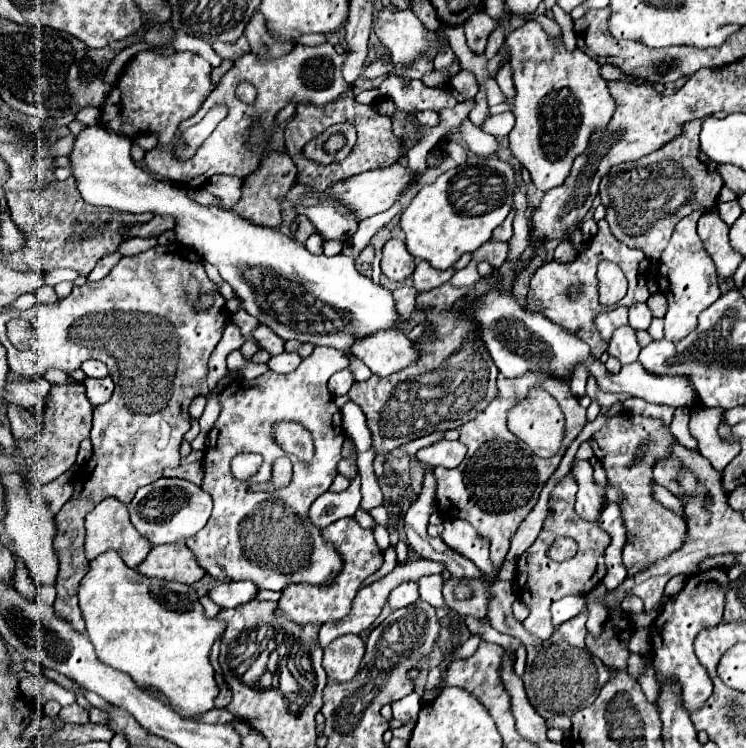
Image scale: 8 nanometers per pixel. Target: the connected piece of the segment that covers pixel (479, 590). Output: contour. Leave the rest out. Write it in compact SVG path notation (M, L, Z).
M448 580L444 584L446 604L448 604L448 608L456 610L458 614L472 614L476 618L484 618L486 604L488 604L488 586L484 580L470 580L470 588L472 588L472 596L458 600L458 598L454 598L454 584Z

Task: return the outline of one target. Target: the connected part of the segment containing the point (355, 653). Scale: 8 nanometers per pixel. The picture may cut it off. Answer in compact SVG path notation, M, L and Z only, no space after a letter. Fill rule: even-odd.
M344 634L324 648L324 670L328 680L348 682L360 668L364 656L364 642L356 634Z

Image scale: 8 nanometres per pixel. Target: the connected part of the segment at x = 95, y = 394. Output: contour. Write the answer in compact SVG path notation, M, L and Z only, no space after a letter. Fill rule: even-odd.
M86 378L84 380L84 386L86 386L86 396L88 400L98 406L98 404L104 404L112 398L112 392L114 392L114 382L112 378L102 378L102 380L96 380L96 378Z

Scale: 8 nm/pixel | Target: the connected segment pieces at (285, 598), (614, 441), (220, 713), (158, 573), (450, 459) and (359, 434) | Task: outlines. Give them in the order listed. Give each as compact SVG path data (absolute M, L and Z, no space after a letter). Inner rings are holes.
M342 518L330 524L328 528L322 530L322 538L332 542L334 548L342 556L342 570L332 578L330 584L288 584L282 590L282 596L278 600L278 608L274 612L276 618L286 618L292 620L300 626L304 624L326 624L326 622L336 622L342 620L344 616L350 614L352 600L362 588L362 582L372 576L376 570L382 566L382 550L378 548L372 530L362 528L354 518Z
M622 412L610 418L608 424L594 432L590 438L594 456L604 464L608 472L610 486L620 490L624 496L620 502L620 512L622 522L626 526L624 548L628 548L628 552L622 556L622 560L628 570L628 578L648 570L658 560L680 550L686 540L686 522L680 516L666 510L662 504L658 504L652 498L650 490L652 464L656 458L668 454L668 446L672 442L674 436L668 432L668 426L664 426L660 420L638 416L632 412ZM638 450L644 454L638 456Z
M212 708L212 710L208 710L208 714L204 712L200 718L198 718L198 722L210 722L210 724L218 724L218 722L232 722L232 720L236 720L232 714L228 714L226 710L220 710L220 708Z
M184 542L154 546L146 560L136 566L136 572L148 578L162 578L188 586L206 574Z
M440 440L438 444L432 444L428 448L422 448L416 452L416 458L422 464L428 466L444 466L444 468L456 468L466 456L466 448L460 442L448 442Z
M346 402L342 406L342 424L346 434L352 436L356 444L356 452L372 450L372 432L366 426L366 416L354 402Z

